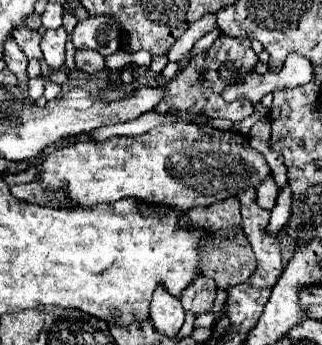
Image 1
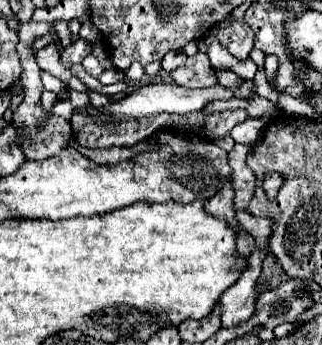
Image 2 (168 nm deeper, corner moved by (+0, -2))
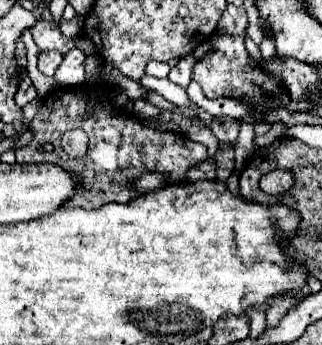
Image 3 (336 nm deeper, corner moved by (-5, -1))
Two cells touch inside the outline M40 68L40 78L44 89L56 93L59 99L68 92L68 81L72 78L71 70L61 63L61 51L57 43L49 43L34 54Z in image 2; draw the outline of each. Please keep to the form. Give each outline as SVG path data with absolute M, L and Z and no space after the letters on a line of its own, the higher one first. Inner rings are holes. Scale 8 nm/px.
M49 43L49 45L43 47L34 56L40 70L50 73L53 77L66 84L72 78L70 68L61 63L61 51L57 43Z
M40 70L40 78L44 85L44 89L56 93L59 99L61 99L64 95L67 95L68 86L63 81L56 79L56 77L53 77L53 75L43 70Z

